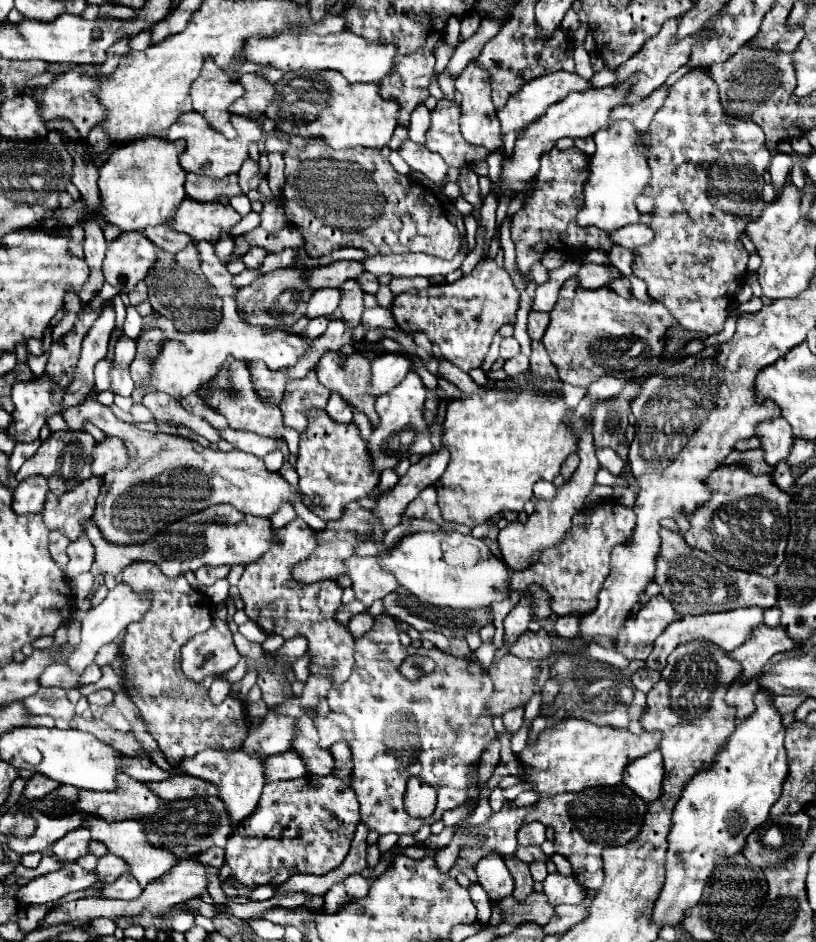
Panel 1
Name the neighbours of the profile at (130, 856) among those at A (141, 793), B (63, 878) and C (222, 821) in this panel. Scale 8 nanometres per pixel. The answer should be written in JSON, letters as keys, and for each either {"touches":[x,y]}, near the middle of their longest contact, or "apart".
{"A":{"touches":[113,821]},"B":"apart","C":{"touches":[156,844]}}

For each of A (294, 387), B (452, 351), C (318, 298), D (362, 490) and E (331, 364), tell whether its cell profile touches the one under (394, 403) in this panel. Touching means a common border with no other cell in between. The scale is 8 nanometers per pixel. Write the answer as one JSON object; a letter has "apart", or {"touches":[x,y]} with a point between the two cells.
{"A":"apart","B":"apart","C":"apart","D":{"touches":[372,457]},"E":{"touches":[377,413]}}

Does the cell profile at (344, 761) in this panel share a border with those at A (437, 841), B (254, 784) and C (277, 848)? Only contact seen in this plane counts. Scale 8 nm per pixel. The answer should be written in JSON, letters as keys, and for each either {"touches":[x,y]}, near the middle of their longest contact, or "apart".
{"A":"apart","B":"apart","C":{"touches":[339,777]}}

